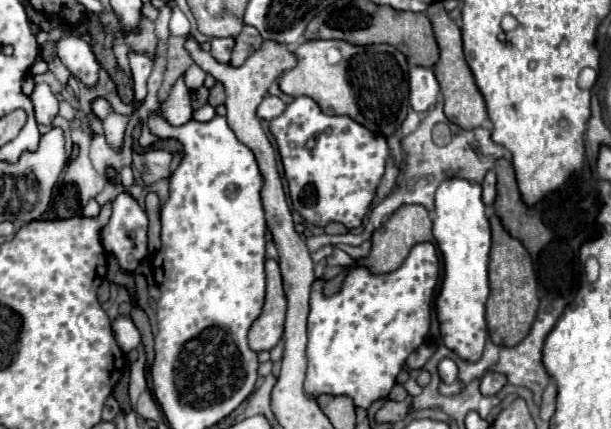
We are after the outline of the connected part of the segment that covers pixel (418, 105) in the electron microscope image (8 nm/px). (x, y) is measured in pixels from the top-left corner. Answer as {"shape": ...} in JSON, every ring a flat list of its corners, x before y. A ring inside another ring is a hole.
{"shape":[[412,67,410,69,410,107,416,113,428,111,438,99,438,81,432,69]]}

